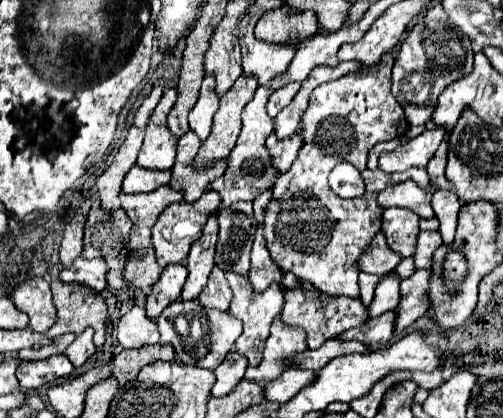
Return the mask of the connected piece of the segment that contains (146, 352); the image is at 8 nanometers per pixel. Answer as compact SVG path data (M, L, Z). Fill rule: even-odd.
M157 343L157 345L139 347L139 349L125 349L113 359L113 369L115 369L113 375L123 381L133 381L133 379L137 379L143 365L157 361L157 359L173 361L175 359L173 345Z

